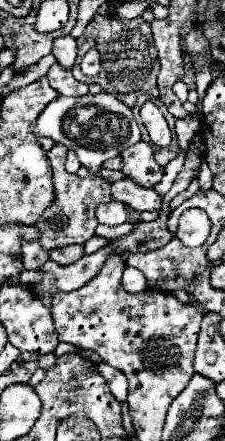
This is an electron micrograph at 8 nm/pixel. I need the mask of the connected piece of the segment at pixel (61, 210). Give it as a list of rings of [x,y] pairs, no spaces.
[[[56,143],[48,151],[48,159],[52,165],[52,181],[54,181],[54,189],[56,189],[56,203],[52,203],[52,207],[48,211],[44,211],[44,215],[40,217],[42,221],[36,223],[36,229],[42,231],[40,245],[48,251],[58,249],[58,247],[66,247],[72,243],[82,245],[94,235],[94,229],[98,227],[98,221],[94,215],[96,207],[100,203],[110,201],[110,183],[104,181],[102,177],[80,179],[78,175],[70,175],[64,169],[64,161],[66,161],[66,147],[64,145]]]

